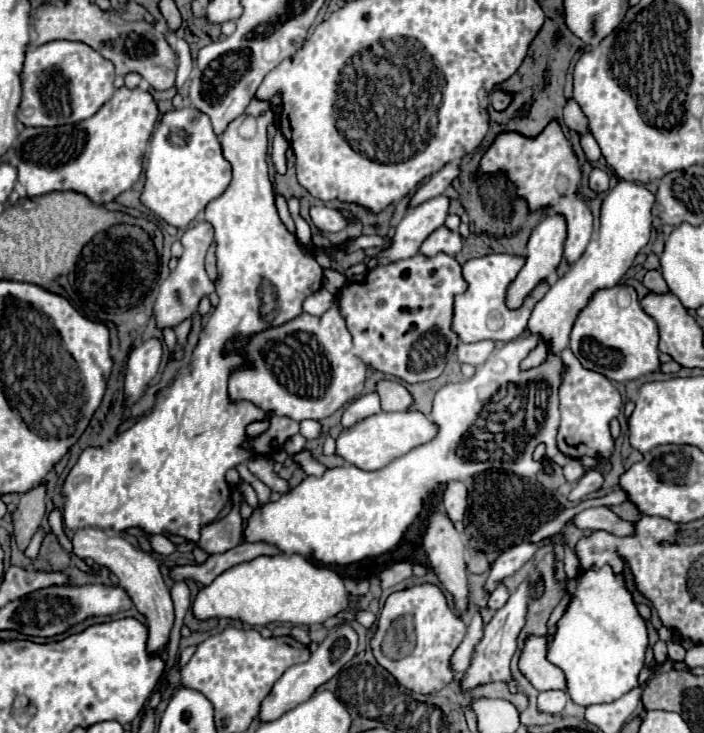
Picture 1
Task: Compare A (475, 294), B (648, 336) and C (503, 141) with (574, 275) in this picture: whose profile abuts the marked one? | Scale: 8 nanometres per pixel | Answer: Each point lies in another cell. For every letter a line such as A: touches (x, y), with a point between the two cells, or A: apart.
A: touches (539, 300)
B: touches (586, 305)
C: touches (584, 249)

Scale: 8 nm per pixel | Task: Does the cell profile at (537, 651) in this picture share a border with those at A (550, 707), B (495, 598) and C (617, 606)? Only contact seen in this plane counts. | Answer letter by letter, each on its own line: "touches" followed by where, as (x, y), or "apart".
A: touches (553, 689)
B: apart
C: touches (558, 668)

